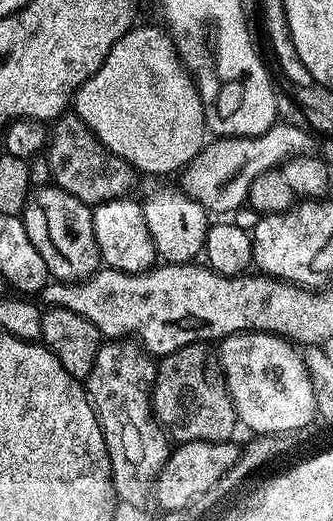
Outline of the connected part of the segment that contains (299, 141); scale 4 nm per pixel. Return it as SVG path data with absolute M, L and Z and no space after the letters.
M275 122L259 136L227 136L214 138L207 143L192 163L181 173L181 187L196 202L200 202L211 213L233 214L248 201L248 190L260 174L277 169L295 156L309 156L315 151L315 137L305 127Z

